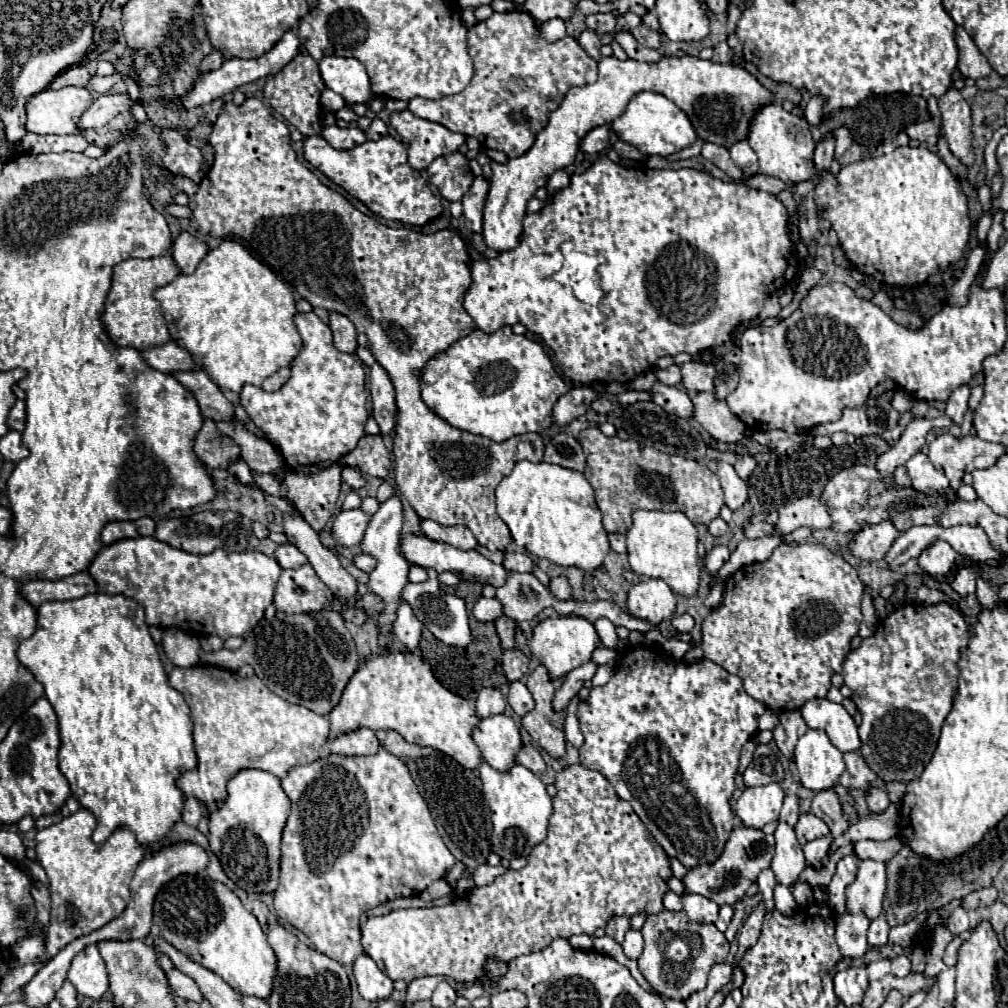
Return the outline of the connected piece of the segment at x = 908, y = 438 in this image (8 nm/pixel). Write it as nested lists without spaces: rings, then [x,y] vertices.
[[[944,414],[935,419],[931,418],[915,418],[905,432],[901,434],[901,438],[895,442],[893,448],[889,448],[889,452],[885,452],[883,456],[879,456],[877,460],[877,472],[883,476],[883,480],[889,484],[893,482],[893,472],[897,466],[903,466],[915,452],[921,450],[921,446],[925,444],[927,432],[935,428],[948,428],[953,425],[952,421]]]

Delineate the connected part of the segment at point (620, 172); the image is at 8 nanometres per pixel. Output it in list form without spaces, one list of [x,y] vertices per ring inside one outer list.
[[[601,154],[591,168],[583,174],[573,174],[571,184],[553,196],[553,202],[543,206],[535,214],[525,216],[525,232],[521,234],[519,246],[509,252],[501,252],[493,260],[479,260],[471,264],[473,284],[469,286],[463,306],[485,334],[493,334],[501,326],[523,324],[529,332],[543,338],[543,342],[555,352],[555,358],[563,374],[575,384],[589,384],[593,380],[629,384],[635,376],[647,372],[663,356],[675,356],[679,352],[697,354],[707,348],[719,346],[731,340],[733,330],[749,326],[761,312],[763,302],[769,294],[781,286],[791,284],[799,272],[799,260],[795,256],[793,242],[789,240],[789,214],[777,196],[751,188],[739,182],[723,182],[713,178],[709,172],[695,168],[679,170],[651,170],[651,168],[623,168]]]

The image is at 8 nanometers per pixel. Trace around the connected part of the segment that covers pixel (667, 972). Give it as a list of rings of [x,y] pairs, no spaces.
[[[663,910],[659,914],[649,914],[641,932],[645,938],[645,948],[639,956],[639,970],[651,988],[663,998],[687,1000],[693,992],[703,990],[707,986],[709,970],[715,964],[725,962],[729,956],[729,942],[725,934],[719,932],[715,924],[691,922],[683,910]]]

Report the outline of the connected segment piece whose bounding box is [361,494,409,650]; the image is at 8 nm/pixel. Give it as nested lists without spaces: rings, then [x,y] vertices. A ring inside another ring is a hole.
[[[393,494],[389,500],[385,500],[379,510],[373,514],[373,520],[369,522],[369,528],[361,540],[361,546],[363,546],[363,552],[371,554],[373,558],[377,558],[377,568],[369,574],[369,590],[371,592],[377,592],[387,604],[385,604],[385,612],[379,616],[379,636],[381,636],[381,648],[391,648],[391,642],[389,642],[389,632],[391,632],[391,622],[393,622],[393,616],[395,616],[395,610],[397,610],[397,600],[401,598],[401,592],[403,588],[407,586],[409,582],[409,564],[407,560],[399,554],[397,550],[397,542],[399,542],[399,534],[401,534],[401,526],[403,526],[403,506],[401,506],[401,500],[397,494]]]

